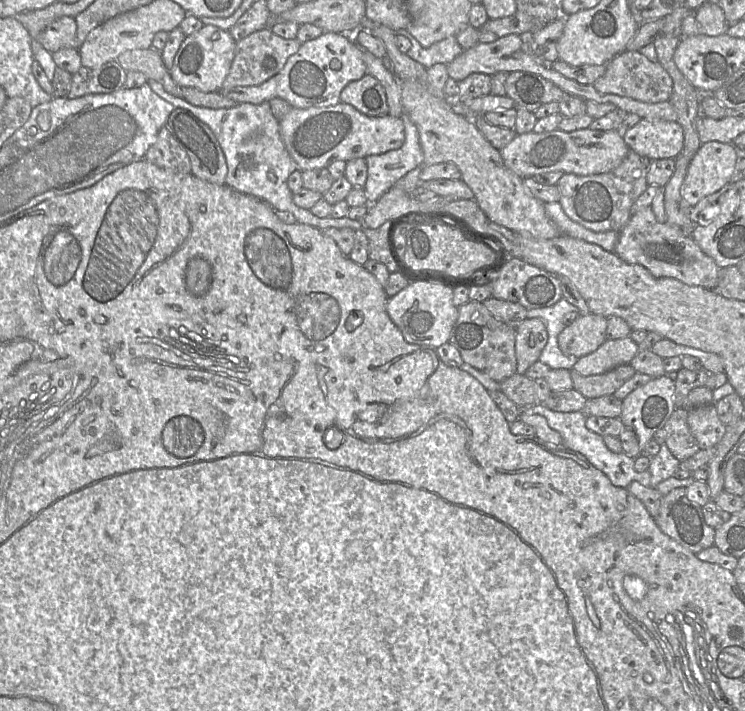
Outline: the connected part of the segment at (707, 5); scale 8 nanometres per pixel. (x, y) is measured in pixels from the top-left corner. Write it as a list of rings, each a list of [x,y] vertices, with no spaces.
[[[706,1],[700,7],[690,10],[682,20],[682,37],[694,35],[718,36],[726,33],[728,22],[719,4]]]

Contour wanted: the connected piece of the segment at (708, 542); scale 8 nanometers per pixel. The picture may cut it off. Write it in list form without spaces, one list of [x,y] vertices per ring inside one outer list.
[[[686,487],[664,495],[654,519],[664,534],[693,554],[714,546],[715,529],[705,522],[702,507],[687,498]]]

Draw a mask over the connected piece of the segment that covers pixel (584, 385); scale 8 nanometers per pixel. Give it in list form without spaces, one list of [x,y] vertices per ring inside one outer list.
[[[630,364],[619,365],[599,375],[582,376],[570,370],[573,389],[586,399],[613,395],[636,371]]]

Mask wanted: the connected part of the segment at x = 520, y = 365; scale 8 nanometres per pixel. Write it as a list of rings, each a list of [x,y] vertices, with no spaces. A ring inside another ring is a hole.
[[[526,318],[515,328],[516,373],[524,375],[538,361],[547,340],[546,326],[539,319]]]

